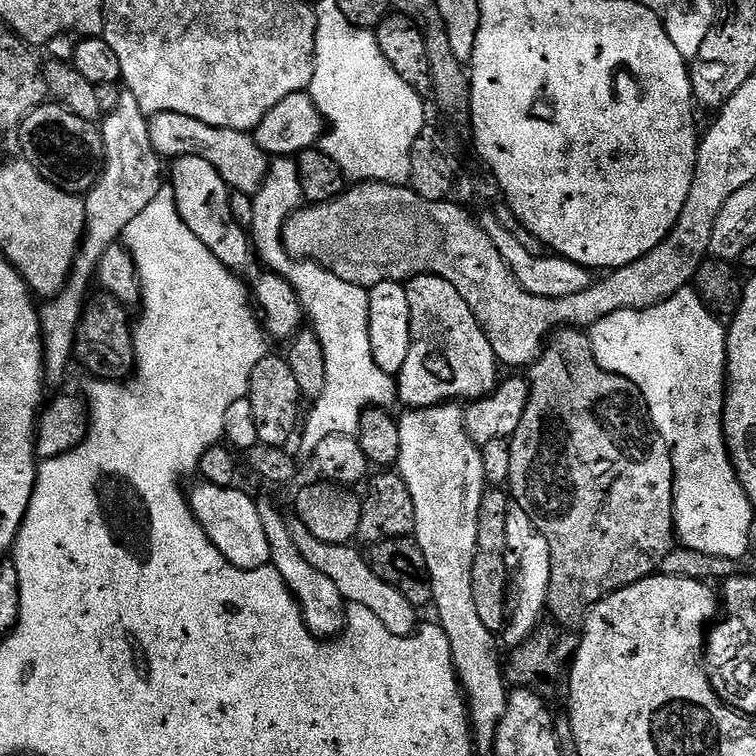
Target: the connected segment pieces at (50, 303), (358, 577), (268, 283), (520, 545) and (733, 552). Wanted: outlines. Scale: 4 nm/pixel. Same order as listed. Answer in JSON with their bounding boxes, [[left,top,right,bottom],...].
[[39,89,166,384],[288,518,418,636],[170,156,306,341],[502,503,550,649],[590,287,754,562]]

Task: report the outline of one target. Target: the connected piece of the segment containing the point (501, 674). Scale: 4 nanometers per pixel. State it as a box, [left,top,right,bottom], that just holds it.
[398,402,510,753]

